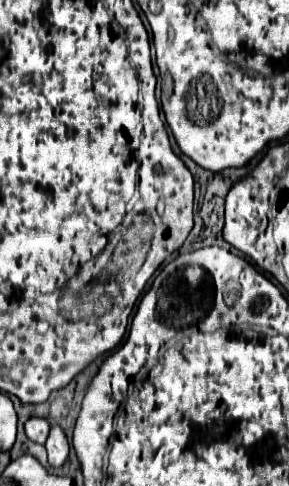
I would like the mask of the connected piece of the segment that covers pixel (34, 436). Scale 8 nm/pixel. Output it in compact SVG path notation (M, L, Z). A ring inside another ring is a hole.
M30 418L26 422L26 436L36 444L44 444L48 438L48 432L50 432L50 426L44 418Z

